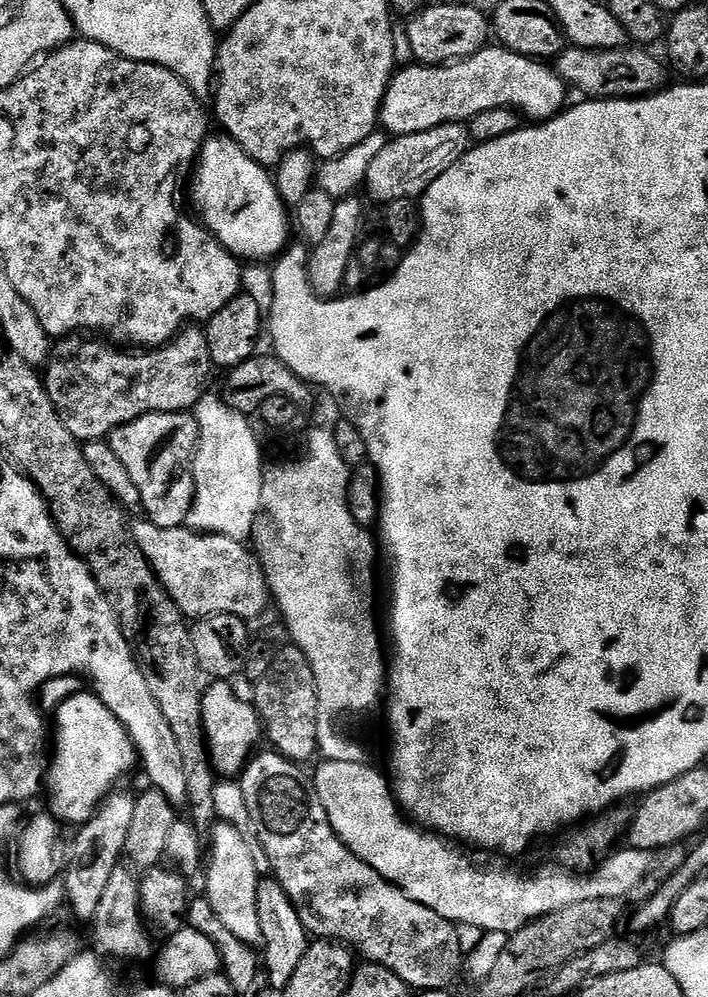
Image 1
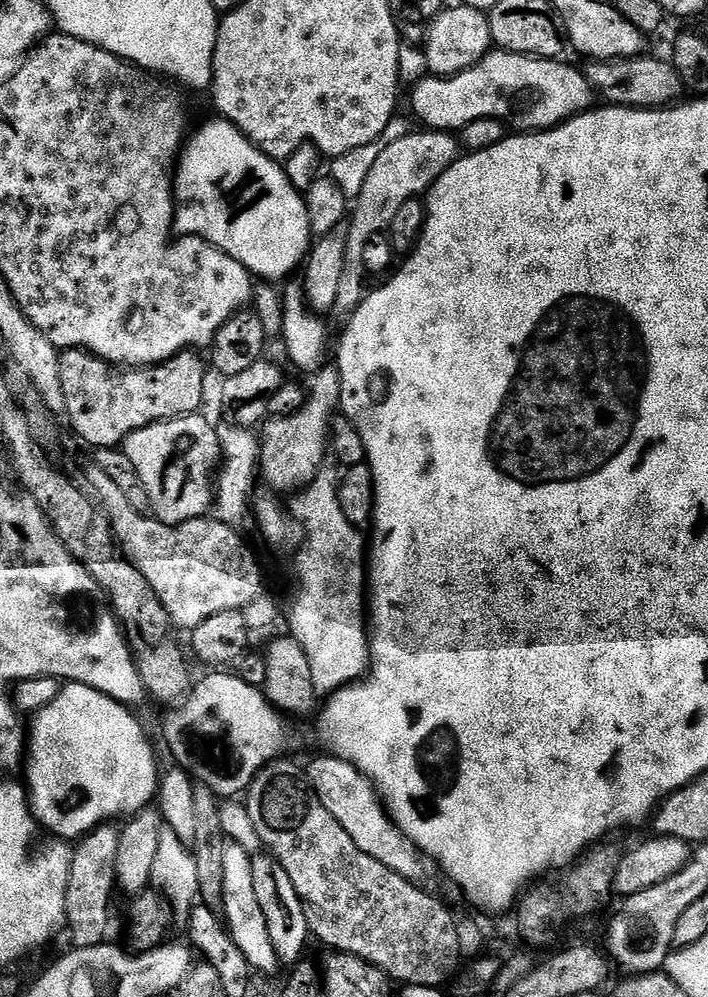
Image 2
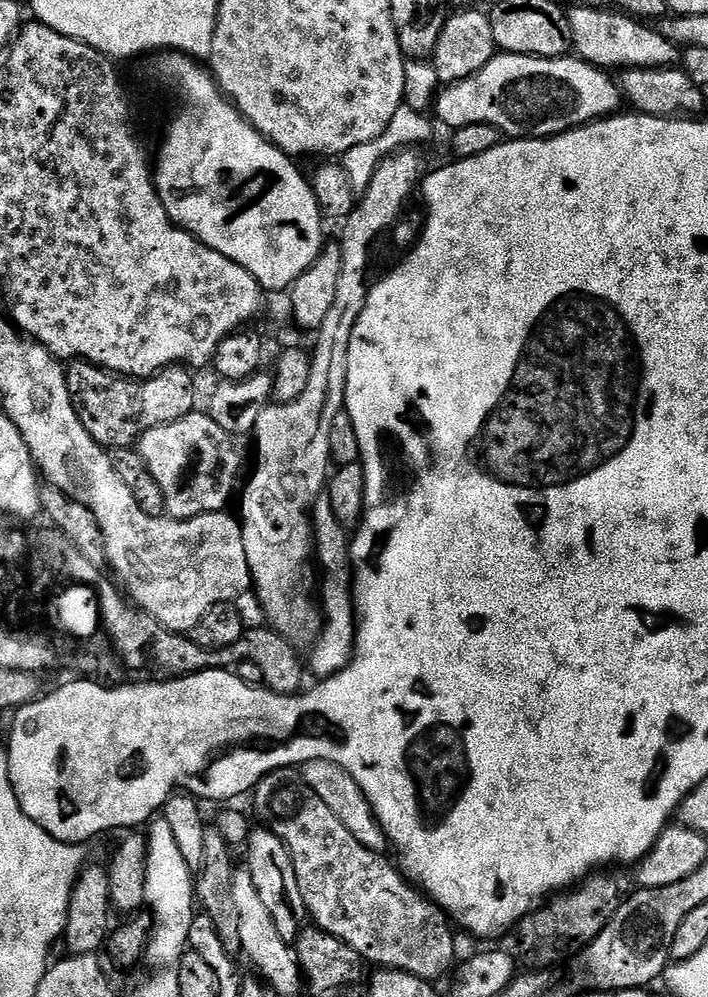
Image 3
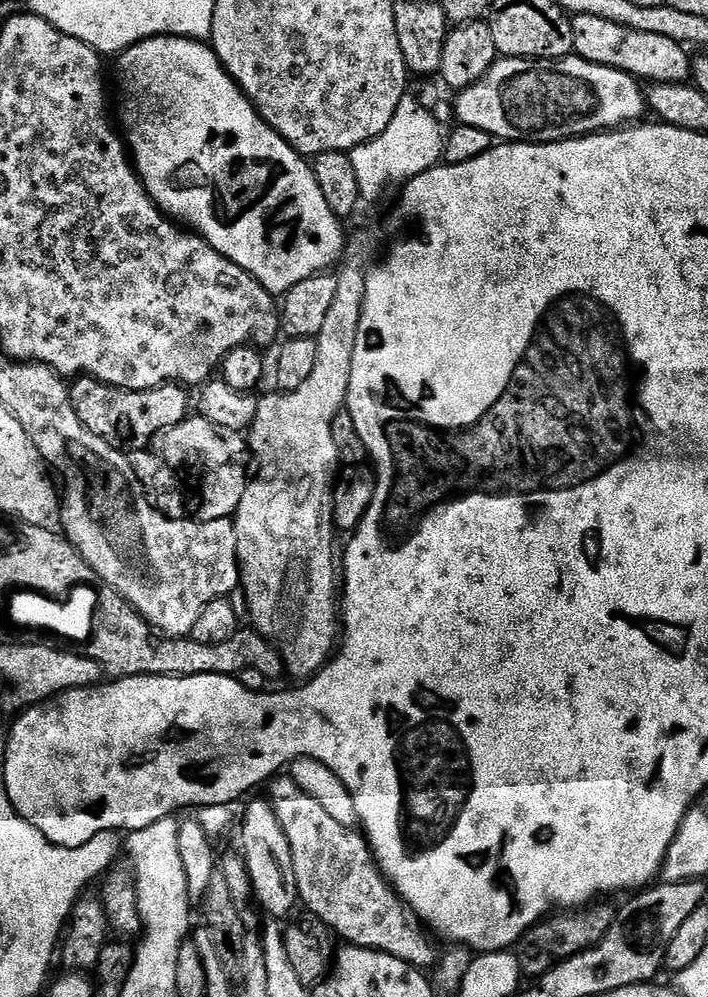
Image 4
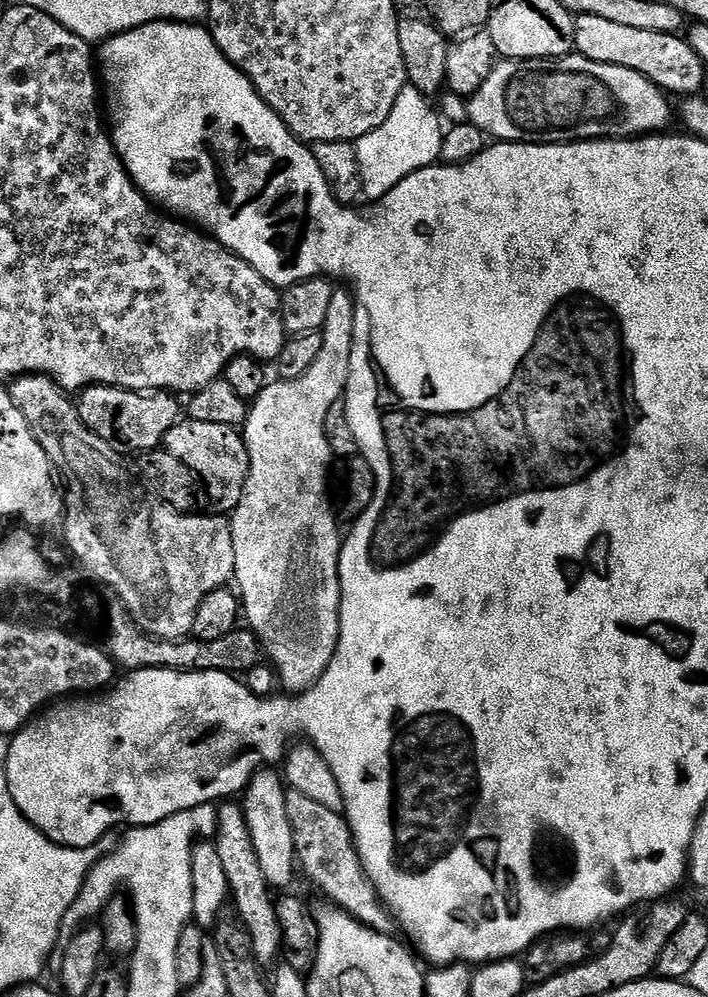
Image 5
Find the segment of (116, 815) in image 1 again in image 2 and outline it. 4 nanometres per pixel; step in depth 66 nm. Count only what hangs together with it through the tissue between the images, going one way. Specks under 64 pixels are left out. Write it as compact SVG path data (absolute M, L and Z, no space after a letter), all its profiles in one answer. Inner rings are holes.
M101 826L88 833L72 848L72 861L70 862L70 878L66 886L66 910L64 918L66 929L72 935L72 944L75 947L98 946L109 939L108 923L112 920L112 912L108 907L112 904L112 892L117 891L116 886L116 859L118 858L119 831L112 826Z

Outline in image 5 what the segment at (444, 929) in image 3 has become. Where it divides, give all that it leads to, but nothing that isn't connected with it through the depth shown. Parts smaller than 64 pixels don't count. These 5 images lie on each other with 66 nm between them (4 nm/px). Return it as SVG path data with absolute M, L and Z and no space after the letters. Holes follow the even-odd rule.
M289 791L285 798L286 818L290 820L290 830L294 832L294 846L296 847L296 858L299 871L325 896L329 905L339 908L343 912L349 912L353 918L362 922L365 927L383 934L391 933L394 928L392 915L387 908L380 903L380 897L372 890L368 878L364 874L364 867L360 864L360 855L356 852L356 844L352 841L352 832L348 829L348 822L340 812L326 810L319 802L313 802L306 798L306 794L298 794Z

